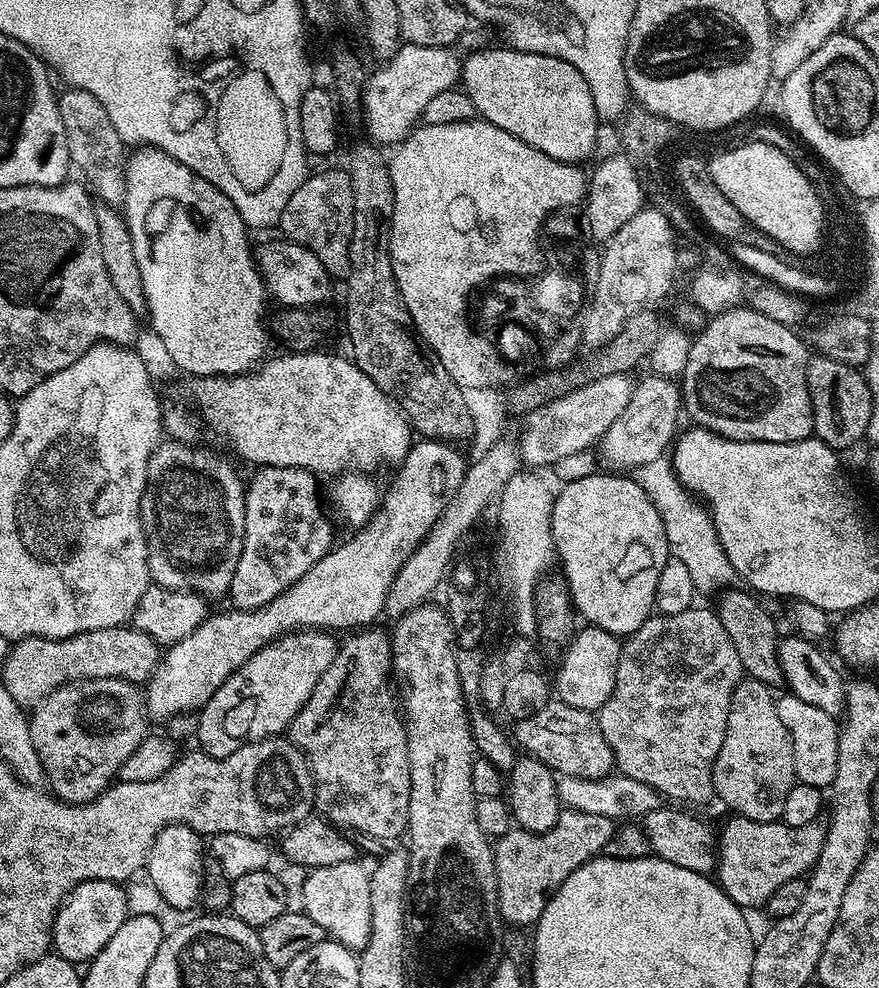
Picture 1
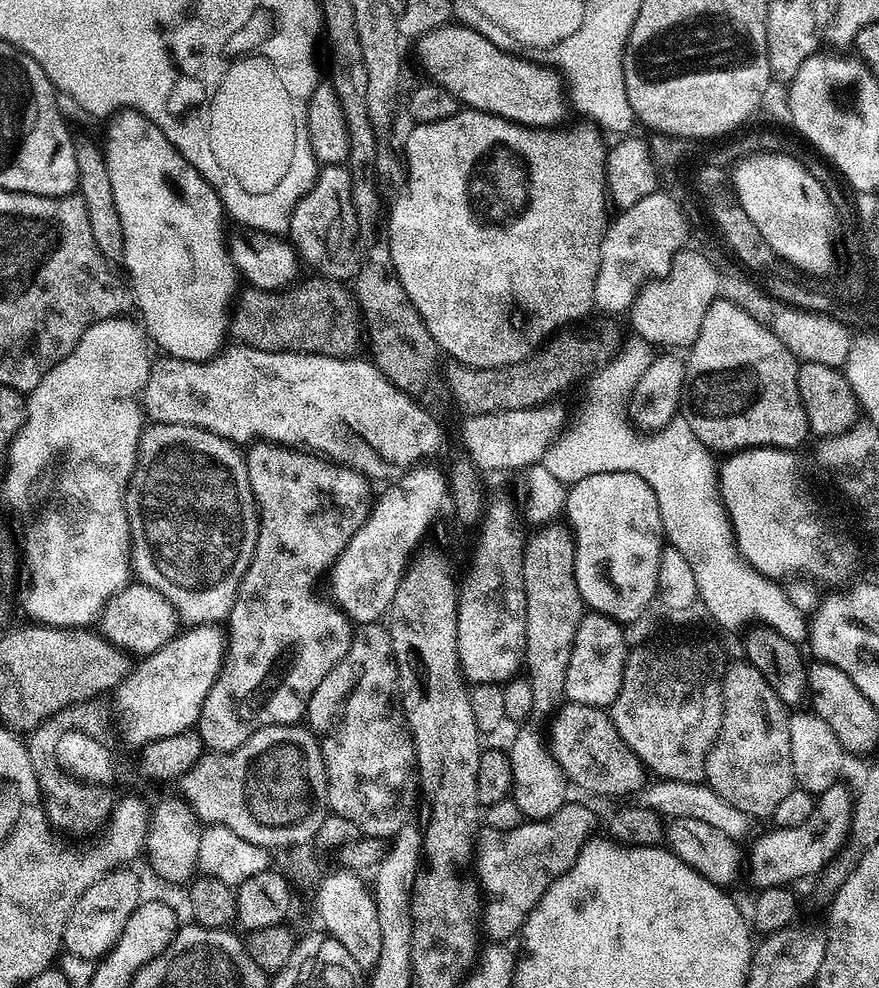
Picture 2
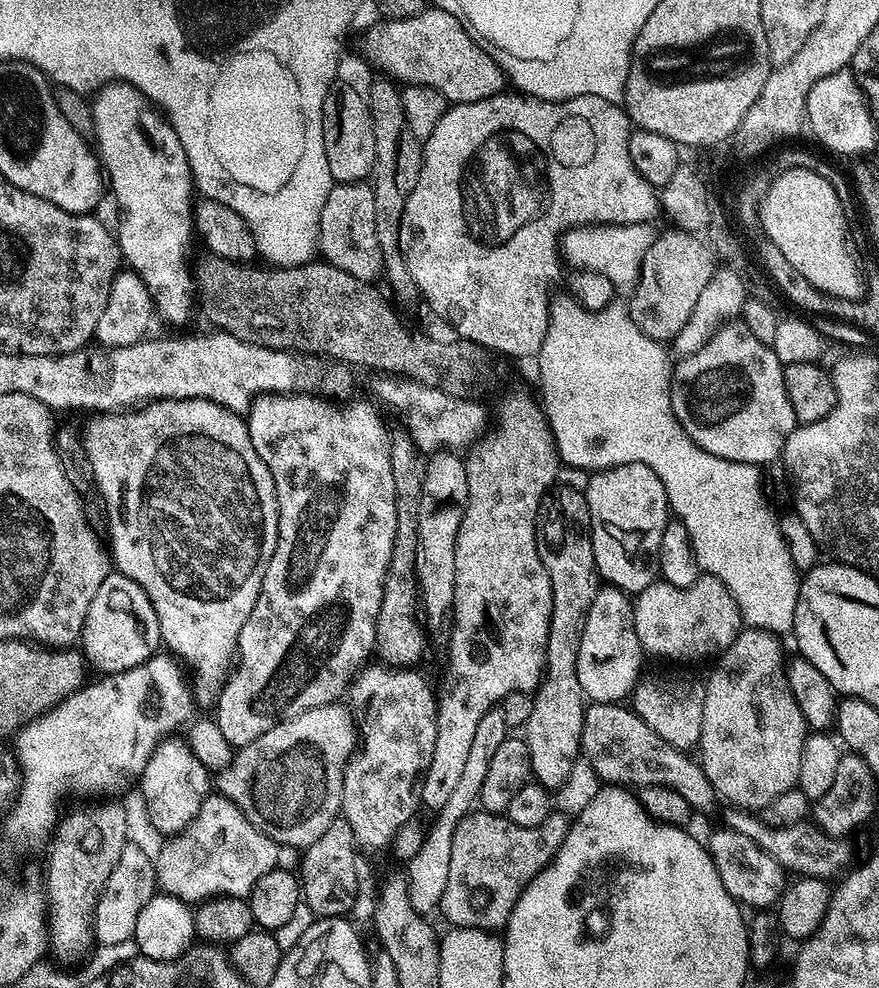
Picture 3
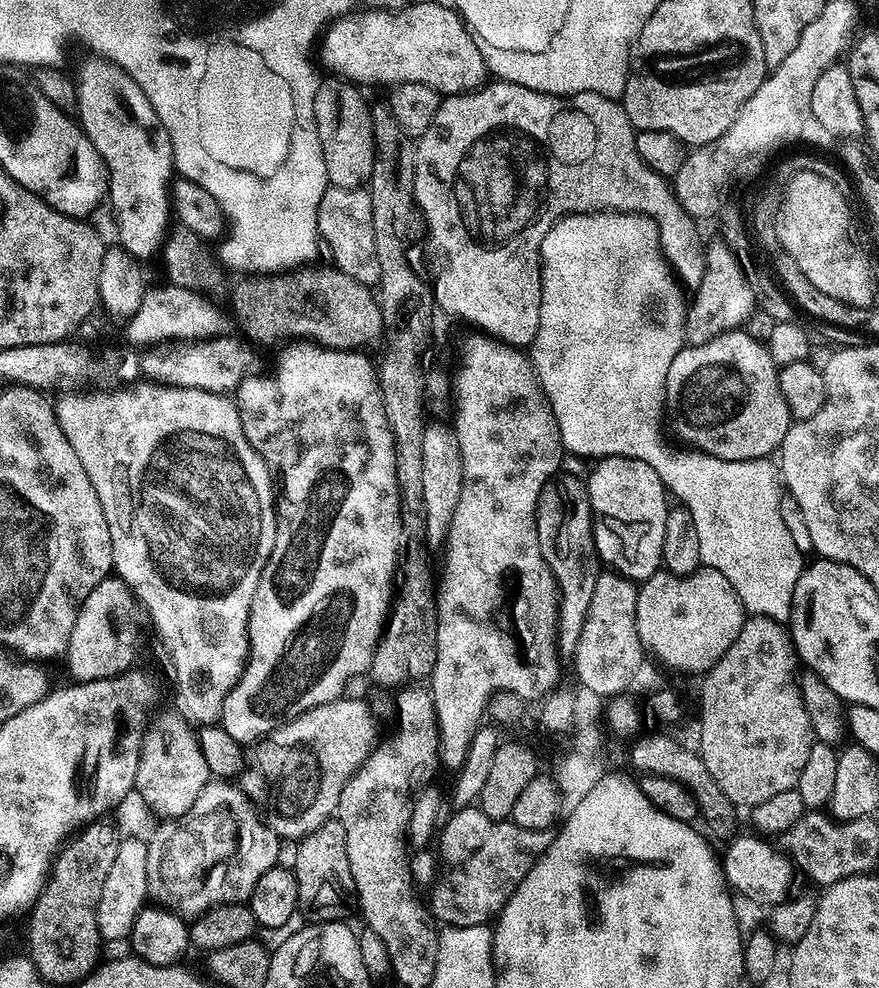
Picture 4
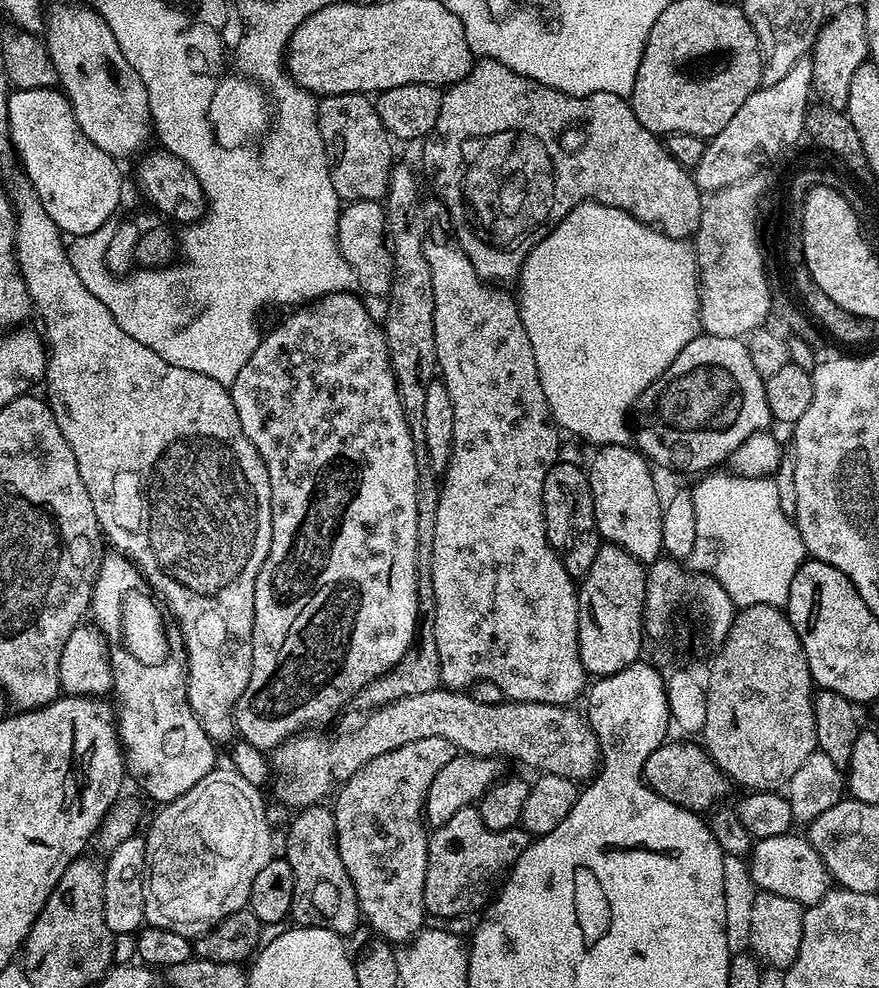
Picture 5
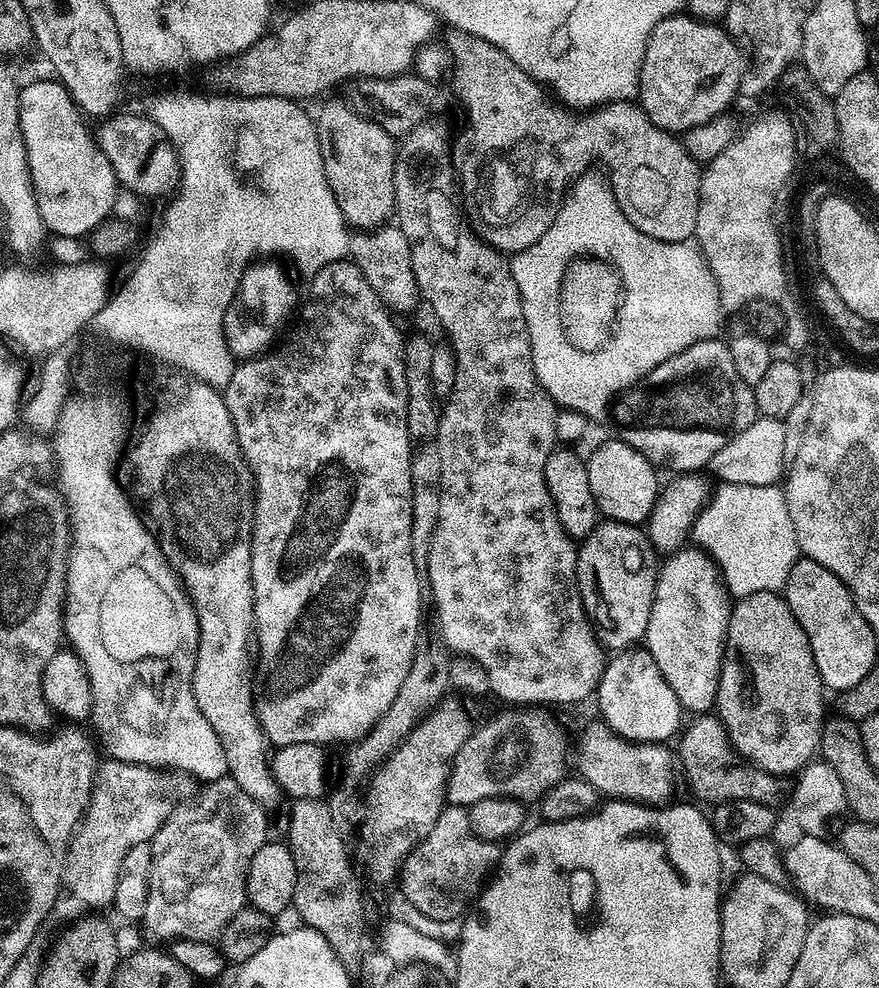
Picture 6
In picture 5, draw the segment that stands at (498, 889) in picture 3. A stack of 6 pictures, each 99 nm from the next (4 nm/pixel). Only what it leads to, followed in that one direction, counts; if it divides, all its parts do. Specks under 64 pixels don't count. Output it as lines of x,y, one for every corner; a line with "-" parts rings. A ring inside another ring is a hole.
479,807
458,810
450,822
435,829
428,837
425,909
436,916
468,916
471,912
487,909
529,843
530,836
523,827
501,832
490,830
486,822
482,822

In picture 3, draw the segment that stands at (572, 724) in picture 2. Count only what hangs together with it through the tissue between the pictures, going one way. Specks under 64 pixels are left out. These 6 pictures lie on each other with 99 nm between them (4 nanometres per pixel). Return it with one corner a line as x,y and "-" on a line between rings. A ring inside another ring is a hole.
589,703
584,709
584,725
580,735
583,759
593,768
599,779
608,786
666,786
682,798
697,813
708,812
718,797
706,778
703,768
687,751
667,744
642,718
624,706

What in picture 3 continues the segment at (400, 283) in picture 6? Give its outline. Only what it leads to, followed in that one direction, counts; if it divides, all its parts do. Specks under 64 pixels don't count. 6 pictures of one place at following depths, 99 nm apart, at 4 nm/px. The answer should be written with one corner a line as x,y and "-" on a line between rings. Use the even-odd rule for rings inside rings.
333,183
320,215
318,252
327,263
338,266
338,270
346,270
346,274
354,274
354,278
369,282
381,279
384,259
378,246
378,230
374,226
374,194
371,183

